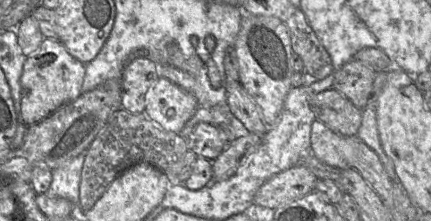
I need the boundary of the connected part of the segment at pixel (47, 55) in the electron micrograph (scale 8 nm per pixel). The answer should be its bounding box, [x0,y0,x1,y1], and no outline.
[21,38,85,126]

